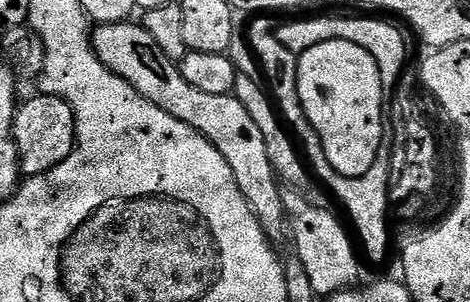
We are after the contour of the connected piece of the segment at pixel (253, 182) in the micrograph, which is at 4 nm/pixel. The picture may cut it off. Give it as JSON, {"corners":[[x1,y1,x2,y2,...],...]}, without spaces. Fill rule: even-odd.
{"corners":[[135,21,96,26,91,32,91,48,109,70,117,73,126,83,134,85,150,103,157,105,157,109,169,113,169,117,177,117,177,121,204,135,223,154,225,161,229,161,229,169,233,169,245,201,267,232,268,239,278,241,283,234,288,234,289,216,283,204,280,180,269,161,265,137,253,117,249,117,249,109,241,105,234,93,204,93,189,85,189,81,185,81,179,72,178,62,170,59,165,49,157,45,155,38]]}

